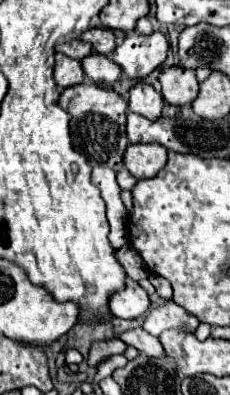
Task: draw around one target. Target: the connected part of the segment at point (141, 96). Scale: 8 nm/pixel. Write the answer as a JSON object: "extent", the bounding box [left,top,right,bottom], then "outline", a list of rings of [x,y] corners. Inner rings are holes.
{"extent":[129,81,163,119],"outline":[[[139,81],[131,87],[129,91],[129,109],[133,113],[139,113],[143,117],[149,117],[149,119],[155,119],[161,115],[161,109],[163,109],[163,95],[157,93],[153,89],[153,85],[145,83],[145,81]]]}

